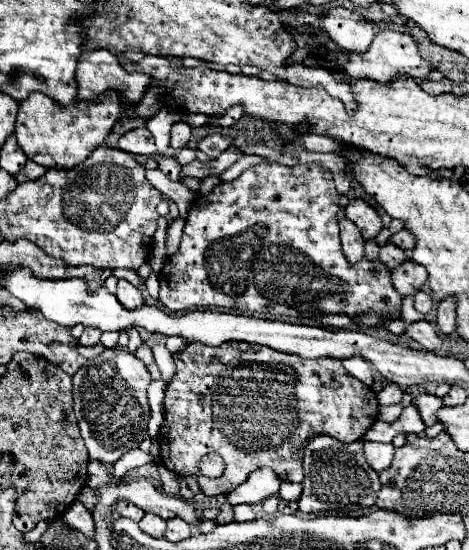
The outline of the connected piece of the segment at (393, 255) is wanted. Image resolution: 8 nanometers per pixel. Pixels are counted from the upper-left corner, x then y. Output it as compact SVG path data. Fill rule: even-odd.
M386 242L386 244L380 246L380 260L392 270L398 268L406 260L406 256L408 254L402 248L398 248L396 244L392 244L392 242Z

